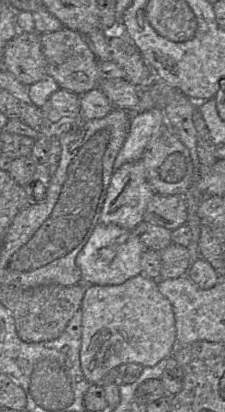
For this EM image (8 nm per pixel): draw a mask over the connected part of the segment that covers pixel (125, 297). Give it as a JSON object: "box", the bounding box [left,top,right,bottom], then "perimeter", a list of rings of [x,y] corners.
{"box":[80,274,177,384],"perimeter":[[[139,274],[119,285],[87,286],[80,308],[80,363],[90,384],[100,384],[111,369],[121,364],[153,367],[173,354],[177,347],[175,317],[171,303],[158,289],[157,280]]]}

